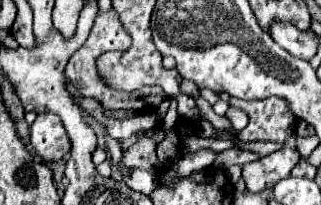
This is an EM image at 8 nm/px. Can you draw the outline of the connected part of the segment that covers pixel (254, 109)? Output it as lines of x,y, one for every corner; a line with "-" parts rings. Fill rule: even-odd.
270,96
266,100
230,98
230,106
240,108
250,116
248,126
238,132
238,140
242,142
272,140
284,144
290,136
294,136
296,120
294,116
290,116
286,100
278,100
278,96

